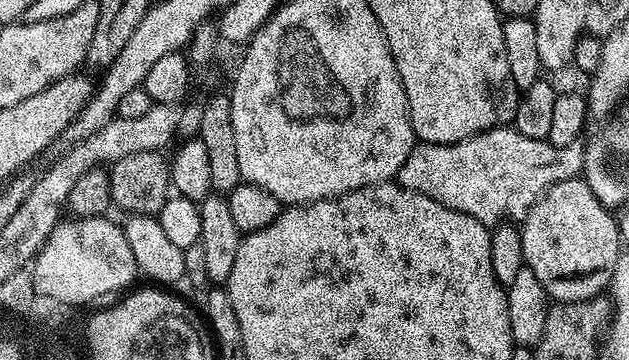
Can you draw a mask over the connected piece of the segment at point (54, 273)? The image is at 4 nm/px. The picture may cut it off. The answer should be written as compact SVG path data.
M106 216L58 222L33 259L30 272L39 297L51 296L75 308L114 292L121 293L138 278L134 252L126 244L123 227Z

